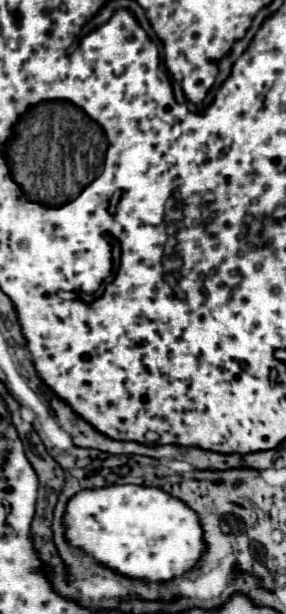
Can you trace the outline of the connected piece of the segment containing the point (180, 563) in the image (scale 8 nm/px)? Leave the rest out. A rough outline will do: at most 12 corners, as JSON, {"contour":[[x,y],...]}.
{"contour":[[149,486],[83,490],[67,538],[167,582],[205,552],[195,512]]}

